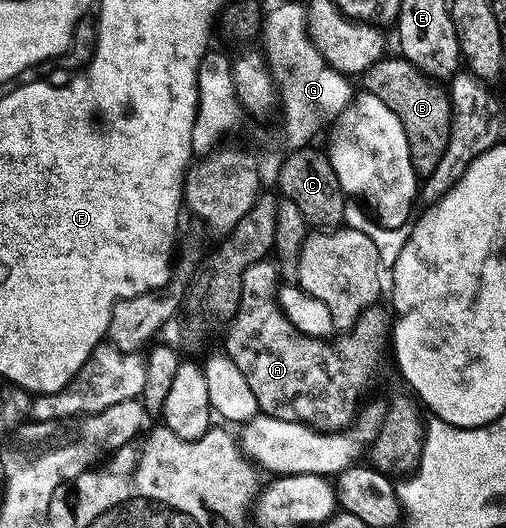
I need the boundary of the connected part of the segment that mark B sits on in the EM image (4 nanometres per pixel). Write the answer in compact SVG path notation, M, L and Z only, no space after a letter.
M401 55L383 56L381 61L372 63L366 72L361 74L361 88L367 93L376 95L396 119L400 119L400 127L404 127L404 135L408 135L408 151L412 159L412 167L419 178L436 171L440 163L440 155L448 147L450 138L450 95L442 89L437 80L425 77L418 68Z

